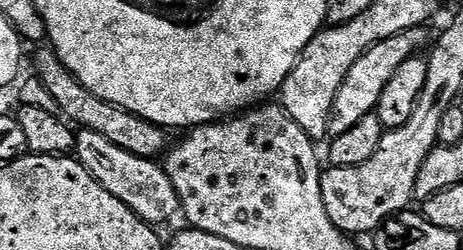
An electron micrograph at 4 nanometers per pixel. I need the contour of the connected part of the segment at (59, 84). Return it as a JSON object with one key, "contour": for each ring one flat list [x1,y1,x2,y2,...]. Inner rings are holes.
{"contour":[[41,47,45,48,41,48,37,52,37,76,41,79,46,94,57,103,56,111,66,121,72,122,78,129,86,132,103,134,103,138,115,142,115,146,123,146,123,150,148,160,160,157,166,151,166,129,159,128,127,110,117,108,114,104,103,102,103,98,95,98,95,94,91,94,91,90,87,90,87,86,79,83,75,74,71,74,71,70,67,70,67,66,63,66,63,62,52,47]]}

